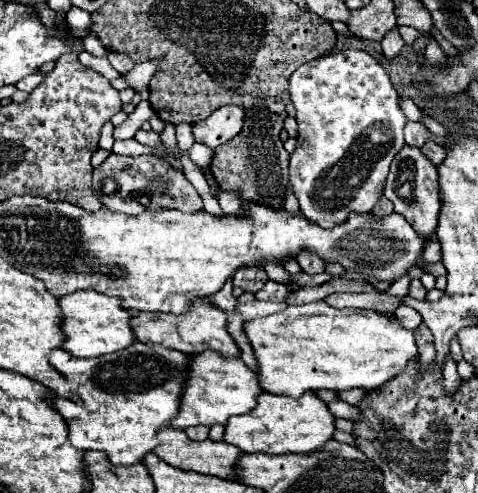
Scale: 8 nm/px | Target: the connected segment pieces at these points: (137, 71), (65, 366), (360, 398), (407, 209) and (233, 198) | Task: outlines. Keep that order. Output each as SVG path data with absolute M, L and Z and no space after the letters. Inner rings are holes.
M150 58L148 62L140 62L136 64L124 78L128 80L130 88L134 88L136 92L142 94L142 100L148 100L148 82L154 76L154 72L160 66L160 58Z
M134 342L132 346L106 354L106 356L98 356L98 358L76 358L70 352L56 348L48 354L48 358L52 360L52 366L62 372L64 376L72 378L76 382L76 396L78 400L72 398L56 398L54 406L56 410L64 416L64 420L70 426L68 432L68 440L82 450L102 450L108 454L112 464L122 464L122 466L132 466L144 460L146 454L150 454L160 440L156 438L158 430L170 426L170 422L178 416L180 412L180 396L182 396L182 388L186 386L188 380L188 372L190 372L190 354L184 354L180 350L172 350L166 346L158 346L158 344L142 344L142 342Z
M346 390L346 392L338 392L338 394L340 394L340 398L342 398L344 402L348 402L348 404L360 404L360 402L364 402L366 396L368 396L366 390Z
M404 144L404 148L396 154L396 158L394 158L392 166L390 166L390 174L388 174L388 180L386 180L384 196L394 204L394 212L404 214L404 218L416 228L416 232L424 234L426 238L434 232L434 228L436 228L436 218L438 218L438 212L440 212L438 172L436 172L436 166L422 154L420 148ZM406 184L412 188L410 198L402 198L402 196L398 194L398 190L406 188Z
M218 190L218 202L220 202L222 210L228 212L228 214L234 214L242 206L240 204L240 194L234 194L234 192L222 192L222 190Z

